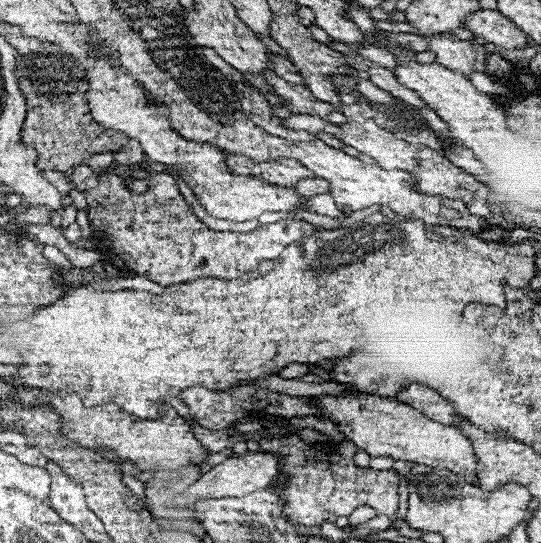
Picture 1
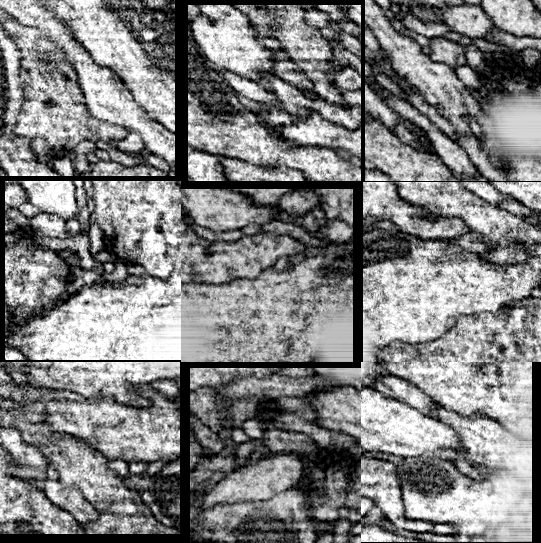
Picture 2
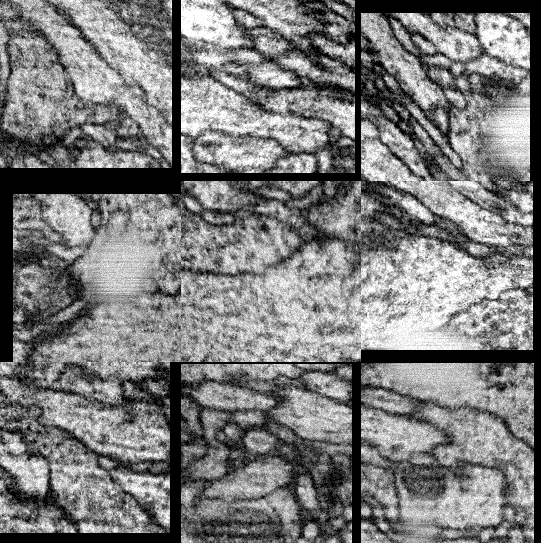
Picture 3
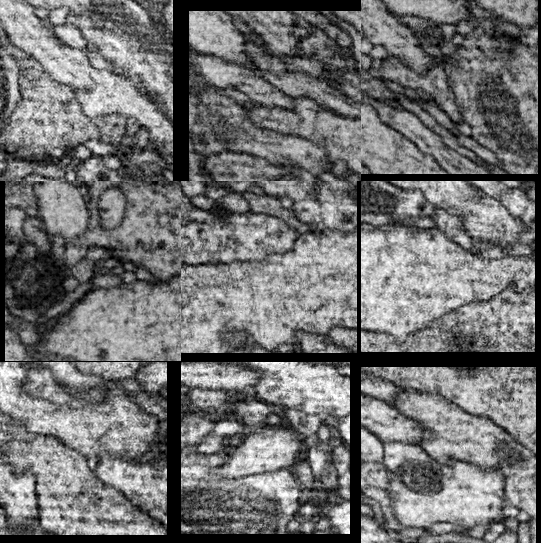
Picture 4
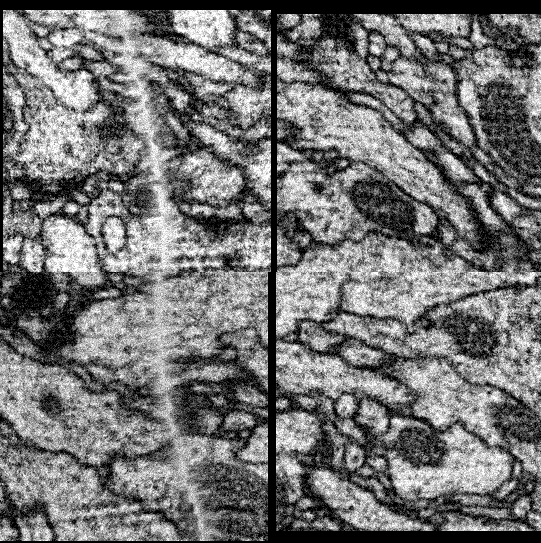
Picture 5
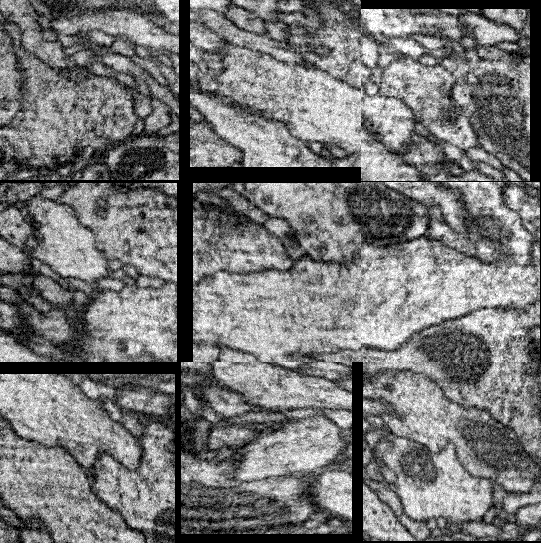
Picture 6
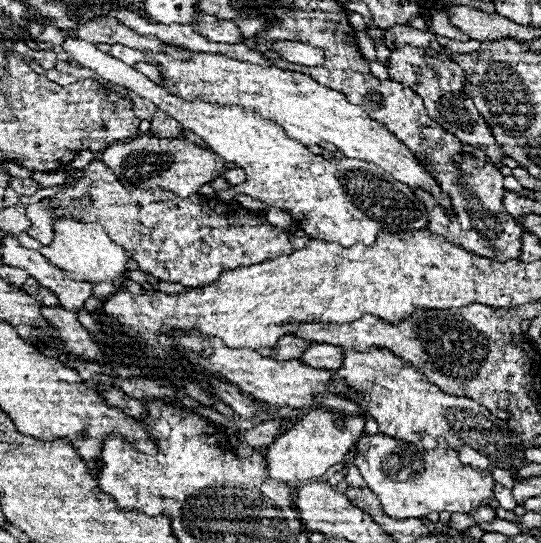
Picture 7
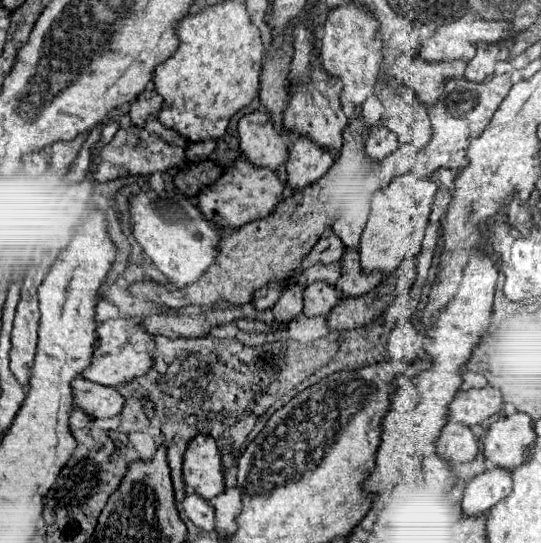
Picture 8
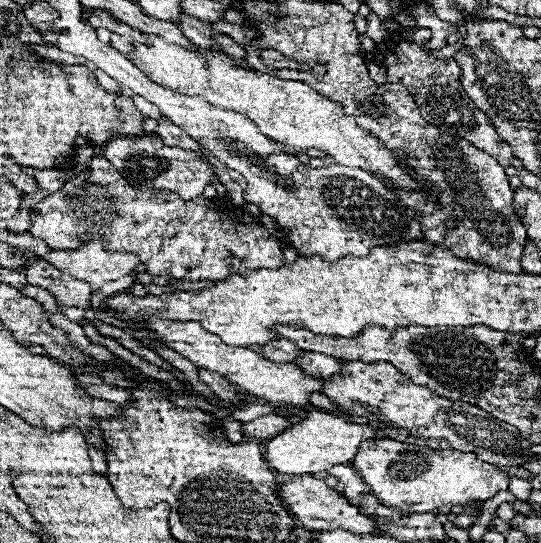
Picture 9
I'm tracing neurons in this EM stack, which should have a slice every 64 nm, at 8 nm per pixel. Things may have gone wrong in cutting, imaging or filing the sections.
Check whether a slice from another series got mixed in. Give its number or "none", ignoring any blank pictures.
8

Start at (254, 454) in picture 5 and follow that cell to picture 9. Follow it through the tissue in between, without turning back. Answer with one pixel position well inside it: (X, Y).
(321, 440)

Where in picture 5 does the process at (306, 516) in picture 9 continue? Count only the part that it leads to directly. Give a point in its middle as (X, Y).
(359, 508)

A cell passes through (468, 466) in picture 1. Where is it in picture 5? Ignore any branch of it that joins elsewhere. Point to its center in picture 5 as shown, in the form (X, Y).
(299, 371)

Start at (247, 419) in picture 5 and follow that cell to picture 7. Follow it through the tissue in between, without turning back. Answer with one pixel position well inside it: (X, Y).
(264, 436)

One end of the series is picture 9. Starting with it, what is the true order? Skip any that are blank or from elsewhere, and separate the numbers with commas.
9, 7, 6, 5, 4, 3, 2, 1

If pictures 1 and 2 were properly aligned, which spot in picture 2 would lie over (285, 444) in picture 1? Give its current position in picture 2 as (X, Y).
(299, 447)

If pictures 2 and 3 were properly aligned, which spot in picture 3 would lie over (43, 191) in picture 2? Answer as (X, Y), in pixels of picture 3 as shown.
(55, 210)

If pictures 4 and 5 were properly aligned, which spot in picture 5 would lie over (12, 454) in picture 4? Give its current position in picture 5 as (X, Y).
(24, 472)

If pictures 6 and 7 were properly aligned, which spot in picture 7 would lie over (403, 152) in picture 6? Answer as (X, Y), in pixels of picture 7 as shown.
(415, 141)

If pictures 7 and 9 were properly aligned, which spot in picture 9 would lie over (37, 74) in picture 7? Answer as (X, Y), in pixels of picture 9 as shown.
(34, 53)

